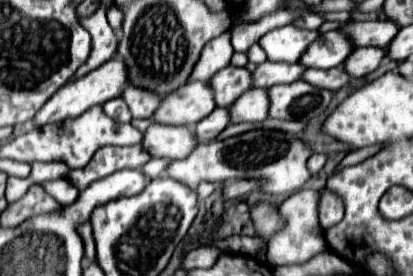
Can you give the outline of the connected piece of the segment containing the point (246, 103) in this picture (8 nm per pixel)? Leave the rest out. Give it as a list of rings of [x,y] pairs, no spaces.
[[[249,89],[241,99],[229,107],[229,123],[257,123],[265,121],[269,111],[269,99],[265,89]]]

